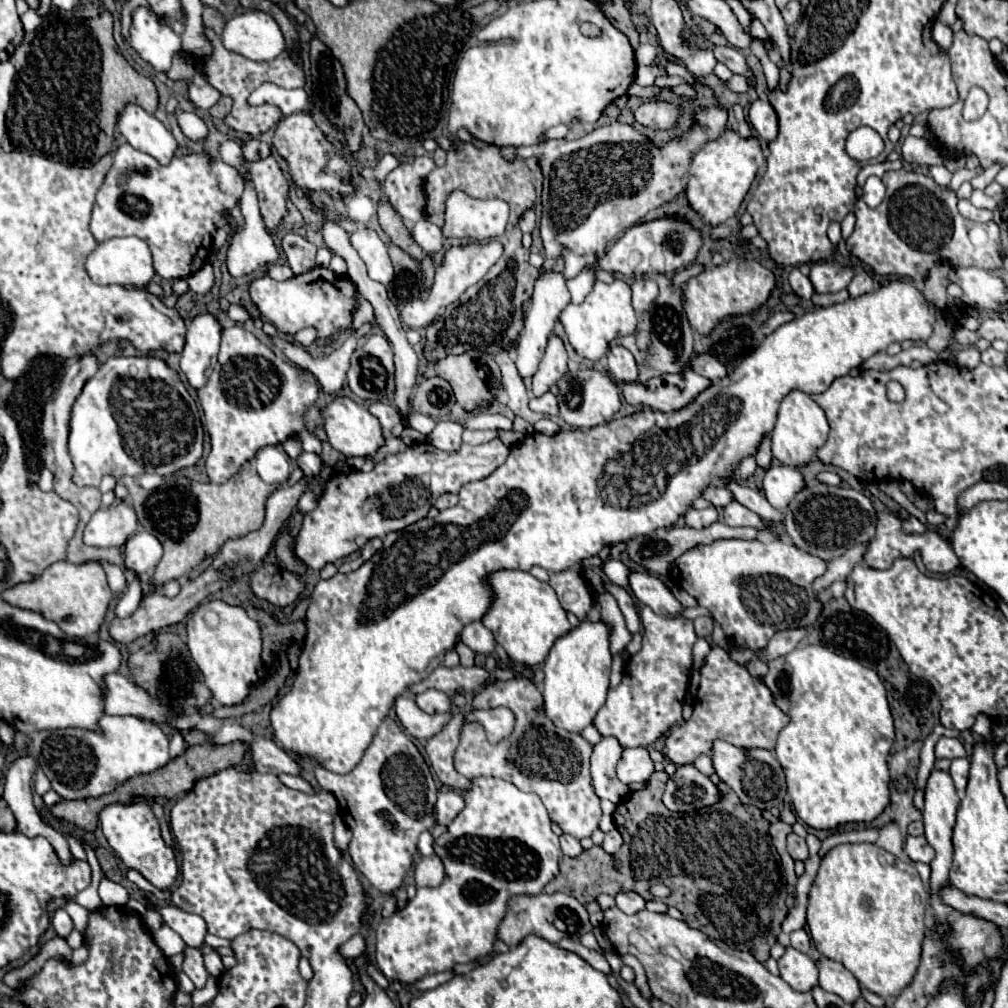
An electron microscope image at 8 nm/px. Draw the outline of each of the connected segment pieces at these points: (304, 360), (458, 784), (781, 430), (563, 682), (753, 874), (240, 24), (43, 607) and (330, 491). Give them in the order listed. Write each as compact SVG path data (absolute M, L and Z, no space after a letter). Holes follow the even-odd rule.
M365 322L361 328L356 331L346 330L347 334L341 339L340 346L331 352L327 358L313 358L307 354L307 350L299 344L291 344L287 338L275 338L275 346L297 366L309 370L323 390L327 394L339 394L343 384L345 384L345 374L349 368L349 356L353 354L355 346L361 342L364 336L373 332L373 324Z
M479 710L479 712L459 712L455 714L445 726L443 730L433 736L425 750L427 750L427 756L437 772L437 776L441 778L441 782L445 786L451 786L451 788L459 788L459 790L467 790L469 788L469 780L461 774L455 772L453 768L453 754L455 754L455 748L459 744L459 730L461 730L461 724L463 720L479 720L479 722L487 722L487 716L493 716L493 720L497 722L497 712L495 710Z
M793 390L785 396L779 408L779 418L775 422L775 428L771 432L771 448L773 456L787 466L805 464L815 458L815 450L825 444L829 434L829 424L823 408L811 398L811 394L805 394L801 390Z
M581 620L577 628L571 628L567 634L555 640L543 668L545 714L553 720L555 726L569 732L581 732L587 724L593 722L597 710L605 704L613 660L609 650L609 636L611 626L607 622Z
M653 772L643 790L633 792L619 804L623 808L619 810L619 830L627 848L627 860L619 868L613 866L613 856L601 846L583 850L575 858L561 856L559 874L545 886L545 892L565 892L587 906L601 892L615 896L621 890L633 890L633 880L637 880L637 892L649 900L653 898L649 880L663 882L673 890L663 902L675 906L691 928L735 950L751 952L755 948L753 940L763 940L771 948L787 916L787 882L769 836L769 822L763 820L757 808L741 804L723 782L717 784L721 800L703 808L697 816L669 812L661 802L667 780L665 772ZM701 896L707 900L701 900Z
M265 12L233 16L223 28L223 46L255 62L273 60L285 48L285 38L277 22Z
M67 560L51 564L39 578L31 582L21 582L9 590L5 590L3 600L11 606L39 612L47 620L53 620L69 638L83 638L95 634L105 618L109 602L113 598L105 570L99 562L83 562L71 564Z
M499 438L481 446L461 444L455 452L443 452L431 442L421 442L409 446L405 452L389 454L371 472L353 470L335 474L327 480L317 508L305 514L295 540L295 554L309 568L321 570L325 564L357 552L371 538L385 538L389 532L403 530L427 518L433 506L433 492L439 498L443 492L459 492L463 484L487 478L507 460L509 452Z

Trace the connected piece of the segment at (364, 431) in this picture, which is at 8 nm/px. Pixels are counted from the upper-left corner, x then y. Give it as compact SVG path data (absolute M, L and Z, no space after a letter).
M335 396L325 408L321 408L321 418L329 444L345 456L371 456L385 442L379 420L369 412L367 406L357 404L349 396Z

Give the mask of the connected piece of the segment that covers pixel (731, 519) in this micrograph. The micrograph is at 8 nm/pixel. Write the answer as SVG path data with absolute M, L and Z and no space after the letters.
M733 500L725 506L723 522L729 526L755 526L755 528L763 528L763 524L765 524L765 520L759 514L751 512L743 504L739 504L737 500Z

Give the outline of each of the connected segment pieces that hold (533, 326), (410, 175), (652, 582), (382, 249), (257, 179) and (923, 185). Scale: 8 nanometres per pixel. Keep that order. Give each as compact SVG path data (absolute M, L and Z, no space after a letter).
M563 256L555 258L553 268L541 270L537 282L535 282L535 292L531 298L531 304L527 308L527 318L525 318L525 330L519 338L519 348L515 352L515 364L519 368L519 374L523 378L529 378L535 374L535 368L545 352L547 346L547 336L553 332L553 324L559 318L559 312L569 304L569 292L565 288L565 276L563 276Z
M419 156L413 164L401 164L385 178L387 202L399 212L405 222L421 220L423 214L423 182L425 176L435 168L433 158Z
M631 570L631 574L629 574L629 588L653 612L659 612L663 616L665 614L675 614L677 616L683 610L683 606L675 600L671 590L651 572Z
M359 226L351 234L351 244L367 264L369 276L381 284L389 284L393 278L393 264L389 260L387 246L377 236L377 232Z
M265 158L259 162L247 162L251 180L259 196L259 208L265 220L265 226L275 234L281 218L287 214L287 180L283 178L275 158Z
M899 170L899 172L887 172L883 176L883 184L887 186L887 196L877 208L867 208L861 200L855 204L855 230L847 238L847 250L869 264L875 274L881 276L909 276L915 282L925 280L929 268L939 262L947 260L951 266L977 266L977 268L995 268L999 266L999 248L1001 248L1001 238L999 238L999 226L989 220L989 222L971 222L963 218L957 212L955 206L955 192L951 188L941 188L935 184L931 176Z

